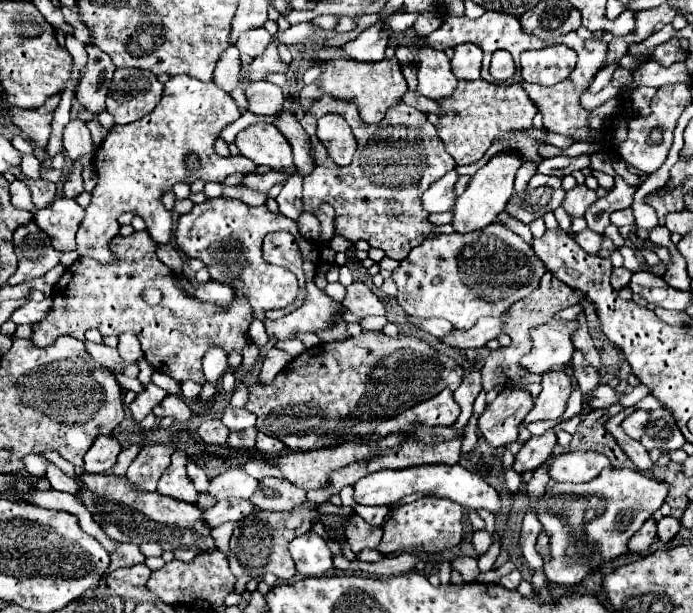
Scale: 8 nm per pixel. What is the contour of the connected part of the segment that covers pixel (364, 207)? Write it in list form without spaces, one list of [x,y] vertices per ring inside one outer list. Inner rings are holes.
[[[329,94],[321,96],[307,108],[305,116],[301,118],[301,126],[309,136],[315,160],[313,172],[303,178],[303,210],[313,212],[317,206],[327,202],[335,208],[335,234],[341,234],[351,242],[367,240],[371,246],[381,248],[389,258],[407,258],[409,250],[419,246],[425,240],[425,234],[435,228],[427,222],[427,212],[423,212],[419,204],[419,194],[423,194],[423,190],[431,186],[435,178],[457,166],[443,148],[435,126],[425,118],[423,112],[403,102],[389,106],[379,126],[367,126],[359,118],[359,110],[353,102],[343,102]],[[329,112],[343,114],[347,124],[355,130],[355,138],[359,142],[359,152],[355,152],[353,162],[343,168],[333,164],[331,158],[323,154],[323,144],[315,136],[317,118]]]

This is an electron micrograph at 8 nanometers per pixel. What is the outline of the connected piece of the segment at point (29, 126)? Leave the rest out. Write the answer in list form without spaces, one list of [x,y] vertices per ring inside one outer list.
[[[53,94],[51,98],[47,98],[43,106],[35,110],[23,110],[9,102],[5,102],[5,108],[11,116],[11,122],[19,126],[33,144],[45,148],[49,134],[51,134],[51,120],[53,120],[53,112],[57,104],[59,104],[59,94]]]

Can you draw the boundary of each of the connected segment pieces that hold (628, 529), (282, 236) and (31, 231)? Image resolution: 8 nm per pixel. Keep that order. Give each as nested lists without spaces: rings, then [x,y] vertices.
[[[605,468],[597,478],[585,484],[551,482],[541,500],[533,504],[551,546],[551,558],[543,562],[547,580],[577,586],[599,566],[627,554],[627,540],[661,508],[667,494],[667,482],[629,468]]]
[[[271,232],[265,236],[263,242],[263,256],[267,262],[275,264],[275,266],[283,266],[291,272],[295,272],[297,280],[299,280],[299,301],[301,306],[305,300],[305,276],[303,268],[301,268],[301,254],[297,248],[295,238],[289,232]]]
[[[33,220],[15,230],[13,244],[15,244],[15,254],[19,258],[19,268],[7,280],[7,286],[41,278],[53,266],[59,264],[61,254],[55,254],[55,250],[51,250],[51,242],[47,242],[47,236],[43,234],[43,230],[39,230],[39,226],[35,226]]]

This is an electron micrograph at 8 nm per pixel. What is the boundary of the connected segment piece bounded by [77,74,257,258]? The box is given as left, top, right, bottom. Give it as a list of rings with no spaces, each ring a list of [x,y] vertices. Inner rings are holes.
[[[179,74],[171,76],[169,82],[165,84],[165,92],[161,102],[155,106],[151,114],[145,114],[141,120],[125,124],[125,126],[113,126],[105,138],[105,142],[99,146],[95,152],[95,172],[97,172],[97,186],[91,192],[91,204],[85,210],[85,218],[81,220],[79,232],[77,232],[77,254],[79,256],[89,256],[97,258],[101,252],[109,250],[111,240],[119,234],[119,224],[117,218],[123,212],[133,212],[135,216],[141,216],[147,222],[147,230],[151,232],[151,238],[157,244],[167,244],[171,238],[171,212],[163,208],[161,204],[161,194],[169,190],[177,182],[195,182],[197,178],[205,182],[223,182],[229,174],[253,174],[257,172],[257,164],[251,162],[245,156],[217,156],[213,150],[215,140],[219,138],[219,132],[235,122],[239,118],[239,108],[237,104],[229,98],[227,92],[219,90],[215,82],[201,82],[193,76]],[[195,152],[199,160],[199,168],[195,172],[187,170],[185,158],[187,154]]]

